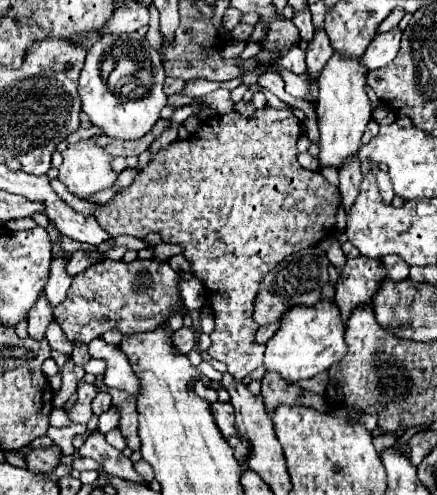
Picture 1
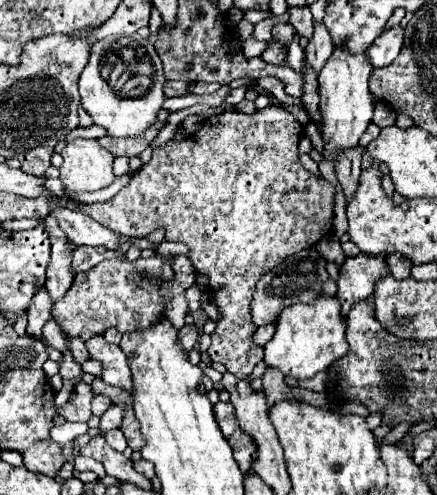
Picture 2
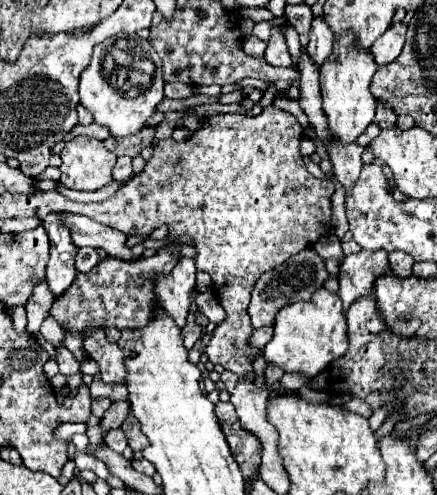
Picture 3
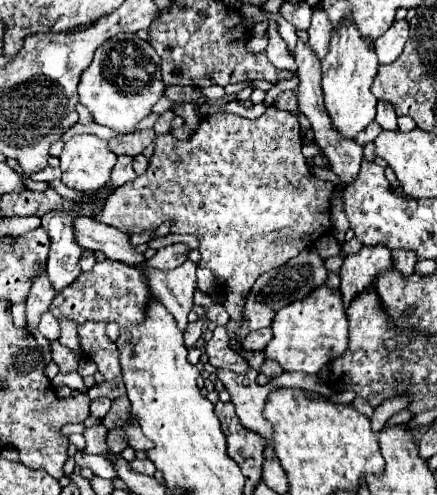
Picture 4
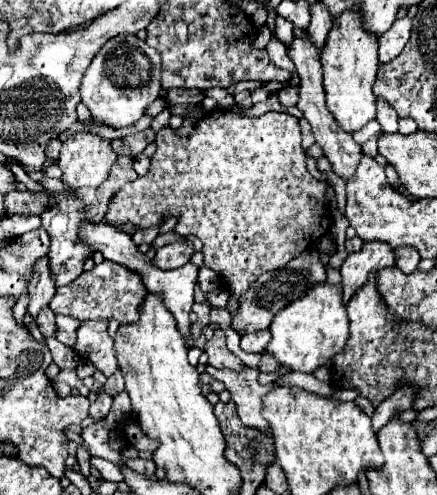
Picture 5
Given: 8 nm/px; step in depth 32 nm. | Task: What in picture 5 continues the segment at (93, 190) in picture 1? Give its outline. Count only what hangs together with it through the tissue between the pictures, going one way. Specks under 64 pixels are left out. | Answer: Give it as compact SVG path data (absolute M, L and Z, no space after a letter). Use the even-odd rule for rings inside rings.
M78 132L62 142L58 166L64 172L62 182L68 188L98 188L108 180L116 154L108 140L90 132Z

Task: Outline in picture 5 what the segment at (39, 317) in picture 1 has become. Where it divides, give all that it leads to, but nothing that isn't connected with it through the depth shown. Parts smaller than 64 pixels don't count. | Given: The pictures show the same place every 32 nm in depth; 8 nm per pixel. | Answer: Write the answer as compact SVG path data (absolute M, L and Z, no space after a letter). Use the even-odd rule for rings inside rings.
M48 258L38 260L36 262L36 272L32 274L30 286L28 286L28 296L30 296L28 314L32 316L34 322L40 314L40 310L50 304L50 300L54 298L54 292L56 292L56 288L52 284L52 278L48 276Z

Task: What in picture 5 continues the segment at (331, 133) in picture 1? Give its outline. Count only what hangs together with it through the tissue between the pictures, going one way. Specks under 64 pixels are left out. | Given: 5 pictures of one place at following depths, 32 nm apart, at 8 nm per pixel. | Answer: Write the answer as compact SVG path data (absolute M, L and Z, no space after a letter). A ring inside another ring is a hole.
M344 12L328 36L328 48L324 48L322 56L322 70L326 108L334 116L336 124L348 134L354 134L376 118L376 96L372 94L372 84L376 80L378 66L380 62L376 52L376 38L368 36L360 28L356 12Z

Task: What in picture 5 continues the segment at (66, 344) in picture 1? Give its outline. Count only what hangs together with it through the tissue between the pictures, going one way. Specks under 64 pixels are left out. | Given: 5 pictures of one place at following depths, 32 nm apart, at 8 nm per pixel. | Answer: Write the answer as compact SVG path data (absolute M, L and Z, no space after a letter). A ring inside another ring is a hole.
M44 308L44 312L40 312L40 318L38 318L38 330L46 336L46 338L52 338L56 336L56 320L54 320L54 312L50 308Z

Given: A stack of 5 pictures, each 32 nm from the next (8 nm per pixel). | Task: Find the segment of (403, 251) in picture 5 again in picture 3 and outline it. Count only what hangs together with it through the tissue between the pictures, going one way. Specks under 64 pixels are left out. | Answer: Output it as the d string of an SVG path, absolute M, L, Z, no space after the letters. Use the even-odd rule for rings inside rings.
M390 252L390 268L392 268L392 274L398 276L398 278L408 278L412 274L412 256L406 256L404 252Z

